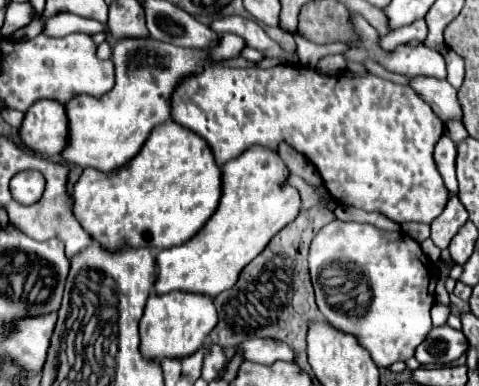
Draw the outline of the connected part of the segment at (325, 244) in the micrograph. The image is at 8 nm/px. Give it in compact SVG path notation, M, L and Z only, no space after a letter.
M333 220L323 226L311 242L309 274L315 290L315 302L321 314L333 328L353 334L359 346L363 346L371 354L377 366L405 362L413 356L415 348L425 340L427 332L431 330L429 310L435 302L437 266L405 232L389 232L373 224Z

